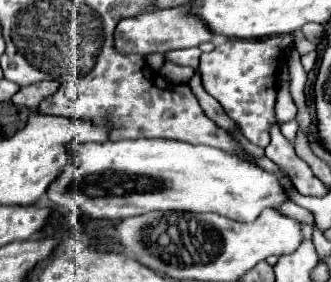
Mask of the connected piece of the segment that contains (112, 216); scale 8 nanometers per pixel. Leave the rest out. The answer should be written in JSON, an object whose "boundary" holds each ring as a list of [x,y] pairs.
{"boundary":[[[140,138],[140,140],[108,140],[108,142],[88,142],[88,144],[80,144],[80,148],[76,148],[76,144],[72,144],[72,154],[74,154],[74,166],[68,166],[60,176],[58,180],[48,188],[48,198],[50,202],[60,208],[60,210],[78,210],[78,212],[84,212],[88,214],[90,218],[108,218],[108,220],[122,220],[122,218],[130,218],[130,216],[140,216],[140,214],[146,214],[146,212],[152,212],[152,210],[176,210],[176,212],[214,212],[214,214],[220,214],[220,216],[226,216],[230,220],[238,220],[238,222],[252,222],[260,216],[262,210],[266,208],[278,208],[282,202],[288,200],[288,194],[284,192],[282,188],[282,182],[280,182],[280,176],[278,174],[272,174],[272,172],[266,172],[262,170],[260,166],[248,162],[248,160],[242,160],[240,156],[236,154],[230,154],[230,152],[224,152],[224,150],[218,150],[218,148],[212,148],[212,146],[192,146],[188,142],[180,142],[180,140],[164,140],[164,138]]]}

